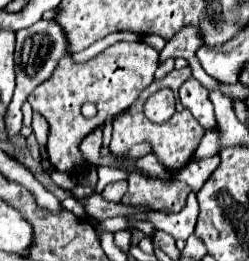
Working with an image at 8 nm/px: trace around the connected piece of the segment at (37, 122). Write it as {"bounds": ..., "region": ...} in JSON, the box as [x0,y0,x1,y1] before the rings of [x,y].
{"bounds":[33,114,49,146],"region":[[[33,114],[33,132],[35,132],[35,136],[37,136],[37,142],[39,142],[39,146],[45,146],[47,144],[47,134],[49,134],[49,124],[45,122],[45,118],[41,116],[41,114]]]}

